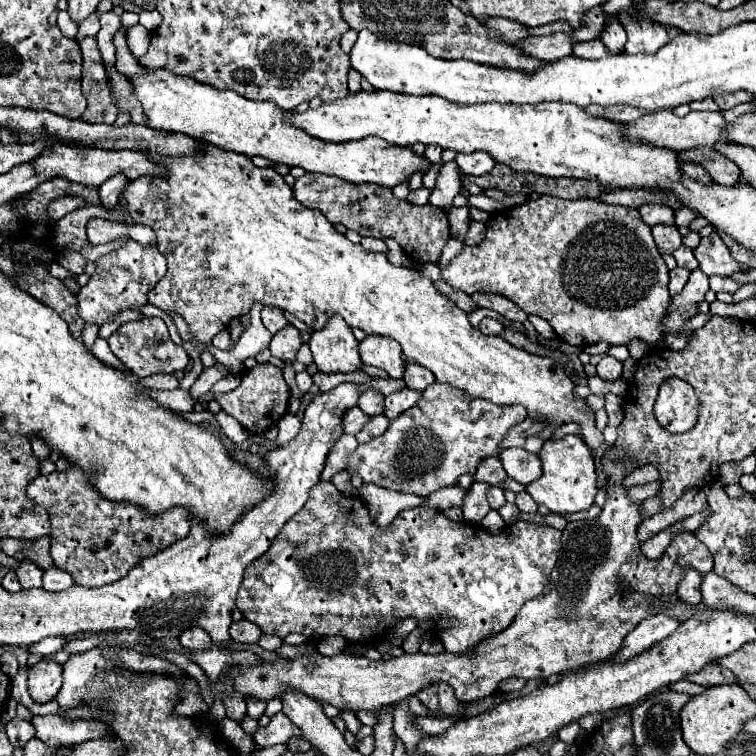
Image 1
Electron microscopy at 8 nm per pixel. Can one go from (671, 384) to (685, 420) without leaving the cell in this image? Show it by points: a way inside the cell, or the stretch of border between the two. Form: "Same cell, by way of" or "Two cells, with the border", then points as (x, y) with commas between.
Same cell, by way of (680, 404)

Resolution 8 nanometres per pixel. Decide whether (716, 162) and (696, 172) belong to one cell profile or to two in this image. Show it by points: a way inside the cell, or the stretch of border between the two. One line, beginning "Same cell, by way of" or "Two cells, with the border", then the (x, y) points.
Two cells, with the border (679, 162), (694, 162), (702, 165), (702, 167), (704, 167), (704, 169), (712, 176), (713, 182)

